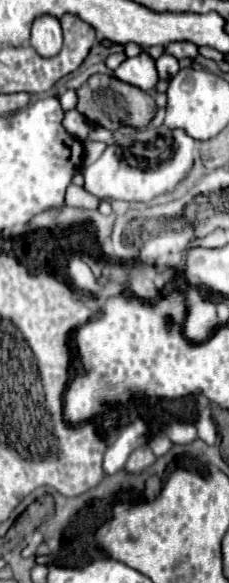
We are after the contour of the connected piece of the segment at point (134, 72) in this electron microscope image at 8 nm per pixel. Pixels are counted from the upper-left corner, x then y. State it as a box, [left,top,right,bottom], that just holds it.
[115,51,159,91]

